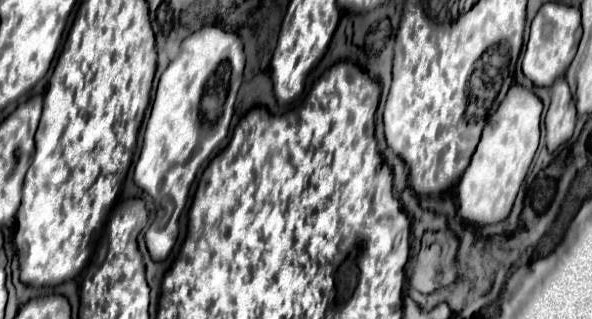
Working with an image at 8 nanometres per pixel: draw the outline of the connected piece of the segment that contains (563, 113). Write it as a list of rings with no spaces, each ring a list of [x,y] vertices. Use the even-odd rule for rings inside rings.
[[[564,78],[552,86],[552,104],[546,114],[546,146],[554,152],[560,144],[572,138],[576,126],[576,108],[572,108],[572,92]]]

